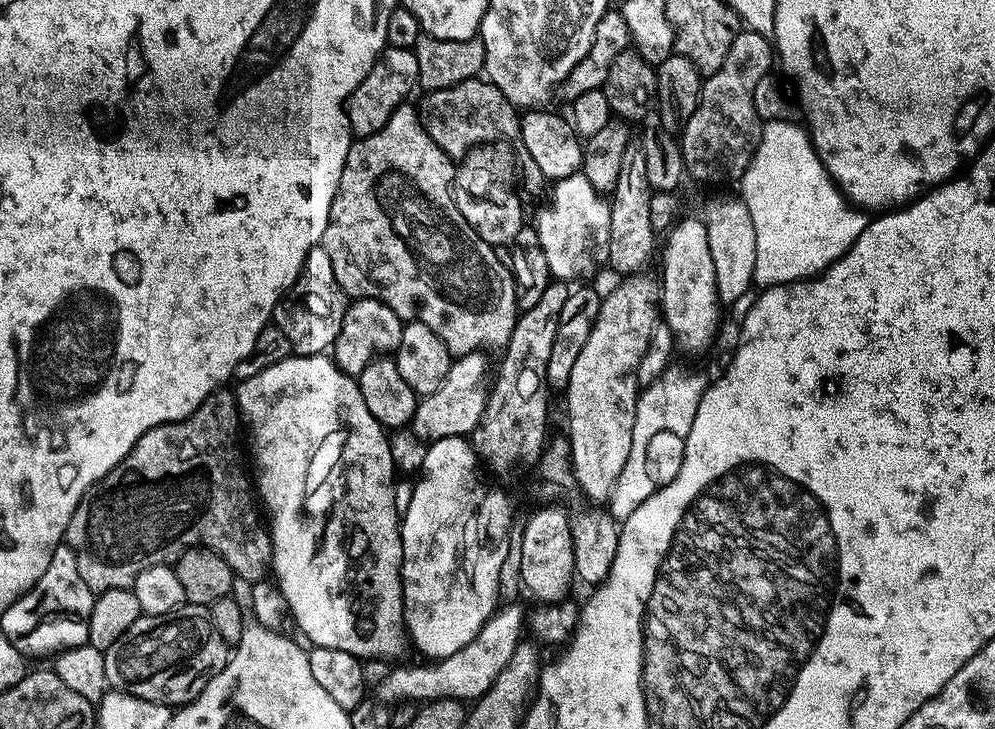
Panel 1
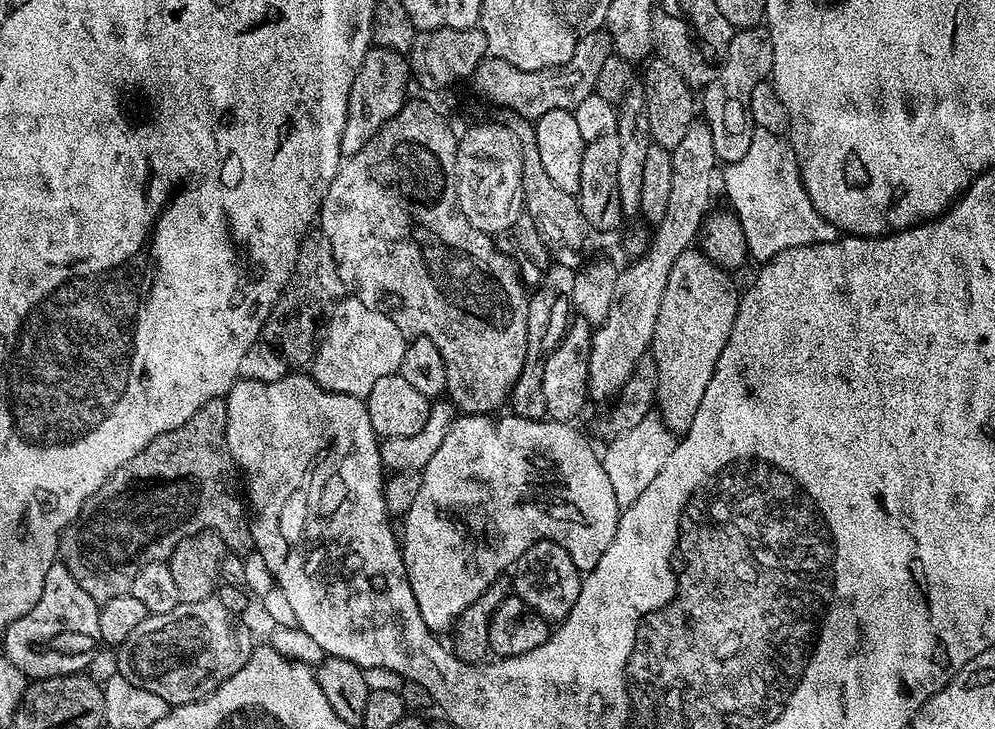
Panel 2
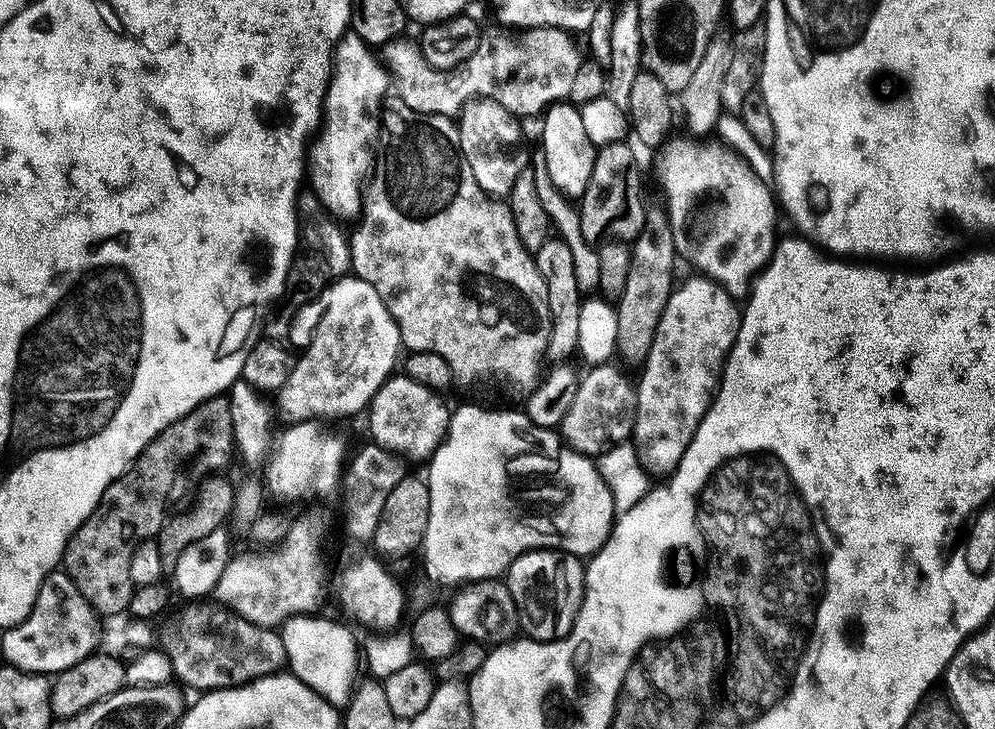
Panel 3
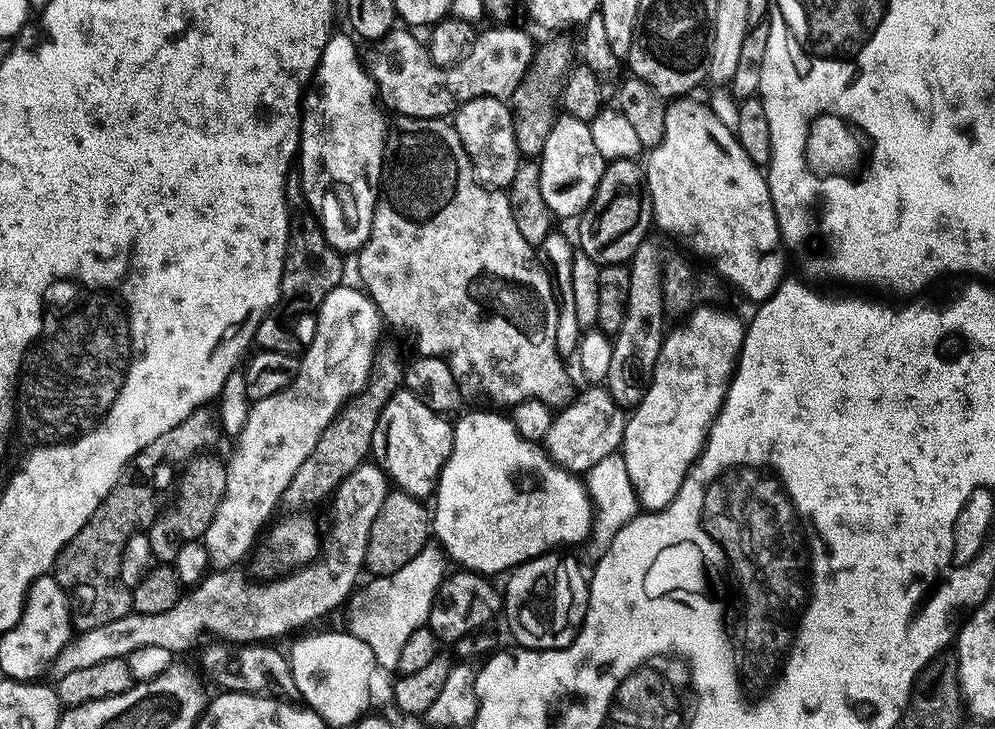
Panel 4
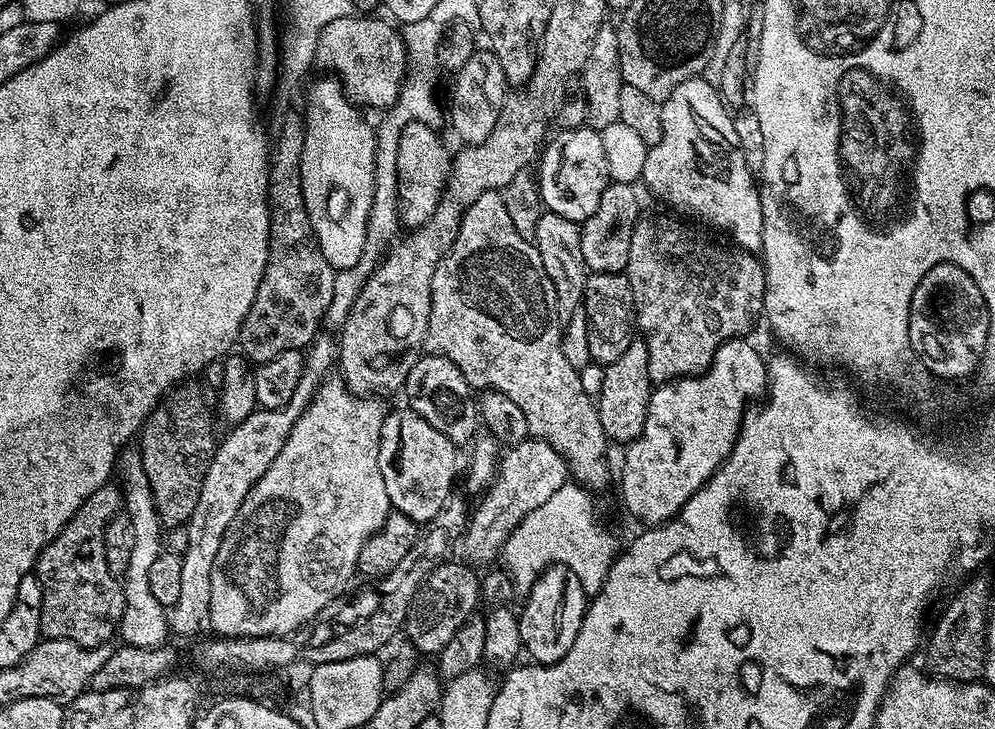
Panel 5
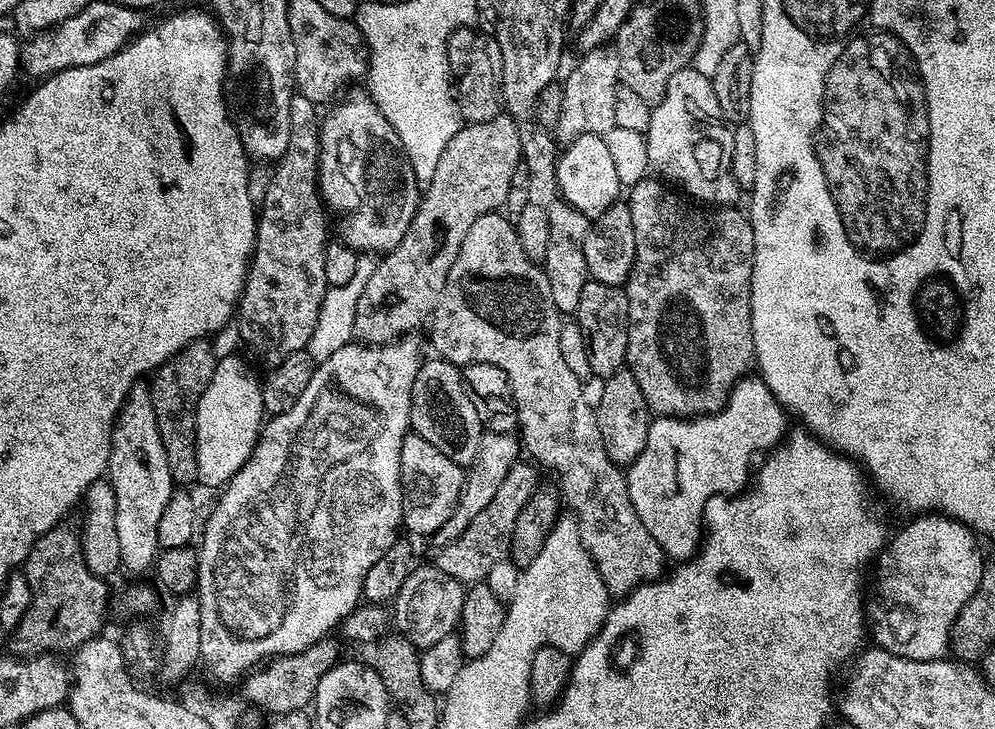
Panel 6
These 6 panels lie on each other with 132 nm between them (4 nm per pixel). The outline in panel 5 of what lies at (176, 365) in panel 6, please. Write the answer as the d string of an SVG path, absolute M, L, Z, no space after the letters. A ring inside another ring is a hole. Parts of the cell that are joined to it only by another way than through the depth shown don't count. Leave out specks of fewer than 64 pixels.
M196 382L181 383L163 397L155 410L148 415L138 436L138 441L140 440L138 451L149 478L154 506L160 516L161 525L165 529L183 529L188 519L194 514L194 508L198 506L198 498L202 494L202 482L206 478L206 470L212 464L218 443L218 436L212 433L212 412L208 409L199 386L192 383Z

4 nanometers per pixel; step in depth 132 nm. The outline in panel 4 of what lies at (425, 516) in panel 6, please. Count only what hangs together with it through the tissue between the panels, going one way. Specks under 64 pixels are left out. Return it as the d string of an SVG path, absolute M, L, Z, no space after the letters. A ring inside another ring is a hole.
M411 390L395 392L389 399L388 404L382 410L378 418L378 426L372 435L373 445L384 455L382 467L391 483L397 489L417 498L428 498L436 491L436 484L440 480L440 471L446 466L446 462L452 453L452 429L448 424L447 415L430 410L424 401Z

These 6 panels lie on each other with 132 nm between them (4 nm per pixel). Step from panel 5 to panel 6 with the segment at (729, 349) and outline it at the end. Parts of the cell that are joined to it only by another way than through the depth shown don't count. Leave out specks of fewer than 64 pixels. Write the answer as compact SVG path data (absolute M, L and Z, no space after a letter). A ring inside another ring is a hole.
M749 374L732 387L728 401L719 412L691 418L657 415L649 423L646 446L626 472L628 489L630 502L634 502L634 510L642 526L646 526L650 538L658 542L660 551L669 561L687 562L696 555L702 544L702 521L708 499L712 496L739 493L749 483L748 467L751 466L756 452L763 448L771 450L785 439L790 428L787 419L789 417L784 407L768 389L766 382L759 375Z

